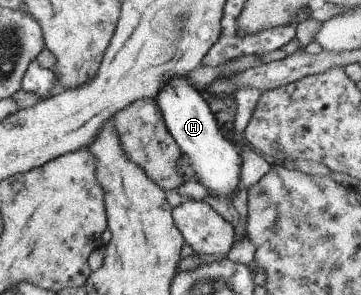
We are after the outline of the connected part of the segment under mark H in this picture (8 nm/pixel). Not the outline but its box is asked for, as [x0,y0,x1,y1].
[155,77,242,197]

